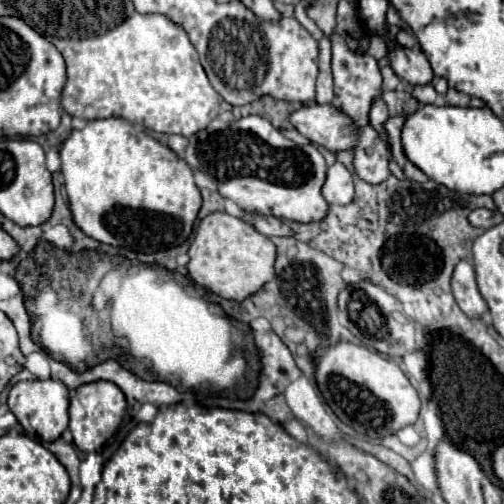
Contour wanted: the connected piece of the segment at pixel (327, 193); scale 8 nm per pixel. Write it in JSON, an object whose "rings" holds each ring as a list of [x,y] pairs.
{"rings":[[[339,161],[327,169],[327,179],[321,189],[329,205],[347,205],[353,199],[353,177]]]}

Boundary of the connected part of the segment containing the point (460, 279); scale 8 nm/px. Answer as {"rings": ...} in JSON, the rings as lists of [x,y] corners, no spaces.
{"rings":[[[461,261],[455,267],[451,287],[453,287],[453,295],[455,295],[457,305],[461,307],[463,313],[467,313],[467,317],[481,317],[483,313],[487,313],[487,303],[477,289],[475,271],[473,271],[471,263]]]}

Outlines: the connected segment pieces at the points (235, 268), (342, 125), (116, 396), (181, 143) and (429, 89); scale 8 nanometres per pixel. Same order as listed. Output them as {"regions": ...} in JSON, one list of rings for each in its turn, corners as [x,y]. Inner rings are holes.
{"regions":[[[[221,211],[207,215],[199,223],[195,241],[189,247],[189,257],[191,261],[187,271],[191,279],[223,299],[243,301],[255,295],[267,281],[271,281],[271,277],[275,277],[275,245],[271,239],[255,231],[251,223]]],[[[303,105],[289,115],[289,123],[311,143],[327,147],[333,153],[353,149],[357,141],[353,121],[333,105]]],[[[95,381],[95,383],[81,385],[77,389],[77,395],[71,399],[71,407],[69,407],[69,431],[73,433],[75,447],[85,453],[99,451],[119,427],[125,409],[127,403],[123,391],[117,385],[111,385],[109,381]]],[[[169,135],[169,137],[167,137],[167,147],[169,147],[171,151],[175,151],[177,155],[183,155],[183,151],[185,151],[185,147],[187,147],[187,139],[181,137],[181,135]]],[[[417,85],[413,89],[413,97],[419,103],[437,103],[439,101],[439,95],[437,95],[437,91],[435,91],[433,85]]]]}

